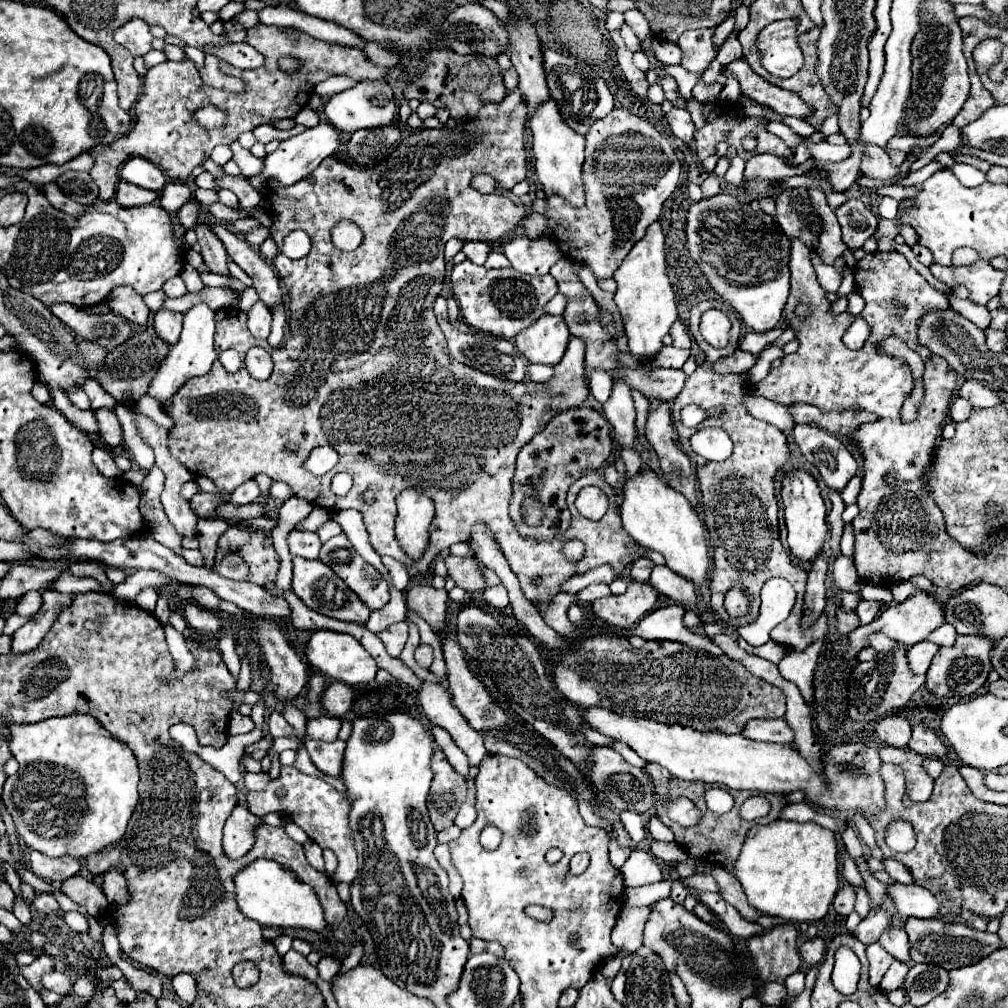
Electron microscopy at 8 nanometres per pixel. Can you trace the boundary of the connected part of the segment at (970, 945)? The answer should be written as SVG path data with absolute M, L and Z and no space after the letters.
M909 918L905 924L905 932L909 934L913 962L939 964L945 970L975 964L999 948L999 936L997 934L977 932L975 928L969 928L967 924L947 924L939 918L931 918L931 920Z

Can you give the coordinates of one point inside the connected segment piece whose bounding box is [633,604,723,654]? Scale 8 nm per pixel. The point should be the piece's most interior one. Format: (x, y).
(666, 623)

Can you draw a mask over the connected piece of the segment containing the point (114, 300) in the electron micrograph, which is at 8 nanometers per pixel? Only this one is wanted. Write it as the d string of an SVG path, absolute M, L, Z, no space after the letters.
M117 286L117 290L111 290L105 304L111 312L135 324L145 324L149 318L149 308L141 300L141 294L137 294L131 286Z

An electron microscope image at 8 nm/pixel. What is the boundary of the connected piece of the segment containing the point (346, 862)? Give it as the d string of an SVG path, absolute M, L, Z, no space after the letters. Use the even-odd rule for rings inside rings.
M293 766L281 768L281 776L277 780L271 780L271 784L263 792L249 792L247 794L247 806L255 816L265 816L269 812L283 812L287 818L291 818L295 824L299 824L313 842L317 842L321 848L329 848L337 854L339 866L333 874L333 882L353 882L359 866L357 850L353 846L353 832L349 830L349 810L351 802L337 792L331 784L327 784L323 778L307 776L299 772ZM283 790L285 796L277 796Z

